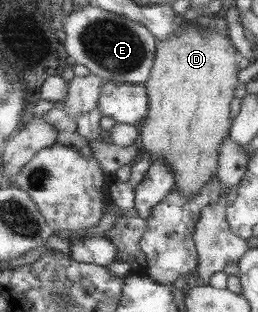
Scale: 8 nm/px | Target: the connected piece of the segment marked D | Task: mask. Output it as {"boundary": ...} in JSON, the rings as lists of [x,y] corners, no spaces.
{"boundary":[[[189,23],[183,28],[181,34],[177,36],[171,36],[169,40],[165,42],[159,42],[156,53],[155,66],[151,73],[151,77],[146,81],[145,86],[149,96],[149,111],[146,118],[141,124],[141,137],[140,145],[146,150],[146,155],[156,161],[164,161],[175,174],[176,189],[182,193],[183,197],[188,199],[195,199],[201,192],[207,183],[209,183],[214,177],[218,175],[218,169],[220,168],[220,155],[222,154],[222,145],[230,137],[230,131],[233,121],[231,121],[231,105],[233,105],[233,99],[235,99],[235,91],[237,91],[237,84],[239,83],[239,54],[235,51],[235,47],[229,39],[229,35],[221,34],[215,30],[203,30],[194,23]]]}

